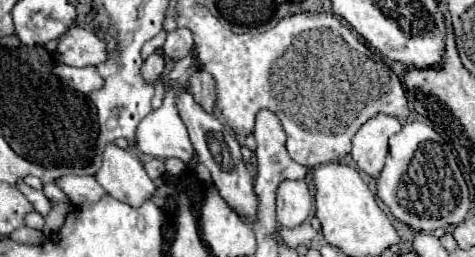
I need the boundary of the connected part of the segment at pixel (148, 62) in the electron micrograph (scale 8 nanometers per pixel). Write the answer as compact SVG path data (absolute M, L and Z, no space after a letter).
M150 54L150 56L144 60L142 68L140 68L142 78L144 78L148 84L154 84L154 82L158 80L158 76L162 74L164 66L166 66L166 62L164 62L162 56L158 56L158 54Z

